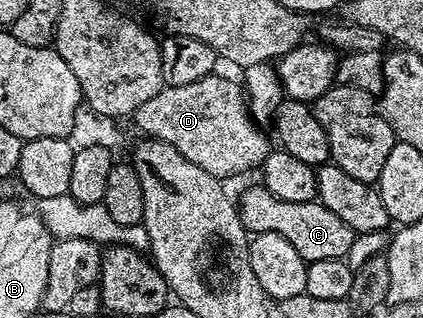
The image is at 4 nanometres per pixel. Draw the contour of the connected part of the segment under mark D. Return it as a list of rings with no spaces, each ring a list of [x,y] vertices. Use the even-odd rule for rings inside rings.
[[[220,74],[204,76],[199,82],[191,82],[187,86],[162,88],[159,94],[155,94],[155,98],[139,106],[139,110],[133,113],[131,120],[132,123],[137,123],[139,131],[145,132],[141,134],[154,140],[170,143],[183,154],[183,157],[187,158],[188,162],[193,162],[200,169],[218,178],[237,176],[240,172],[251,171],[252,168],[253,171],[260,169],[271,151],[268,138],[261,133],[264,131],[249,115],[249,105],[242,85]]]

